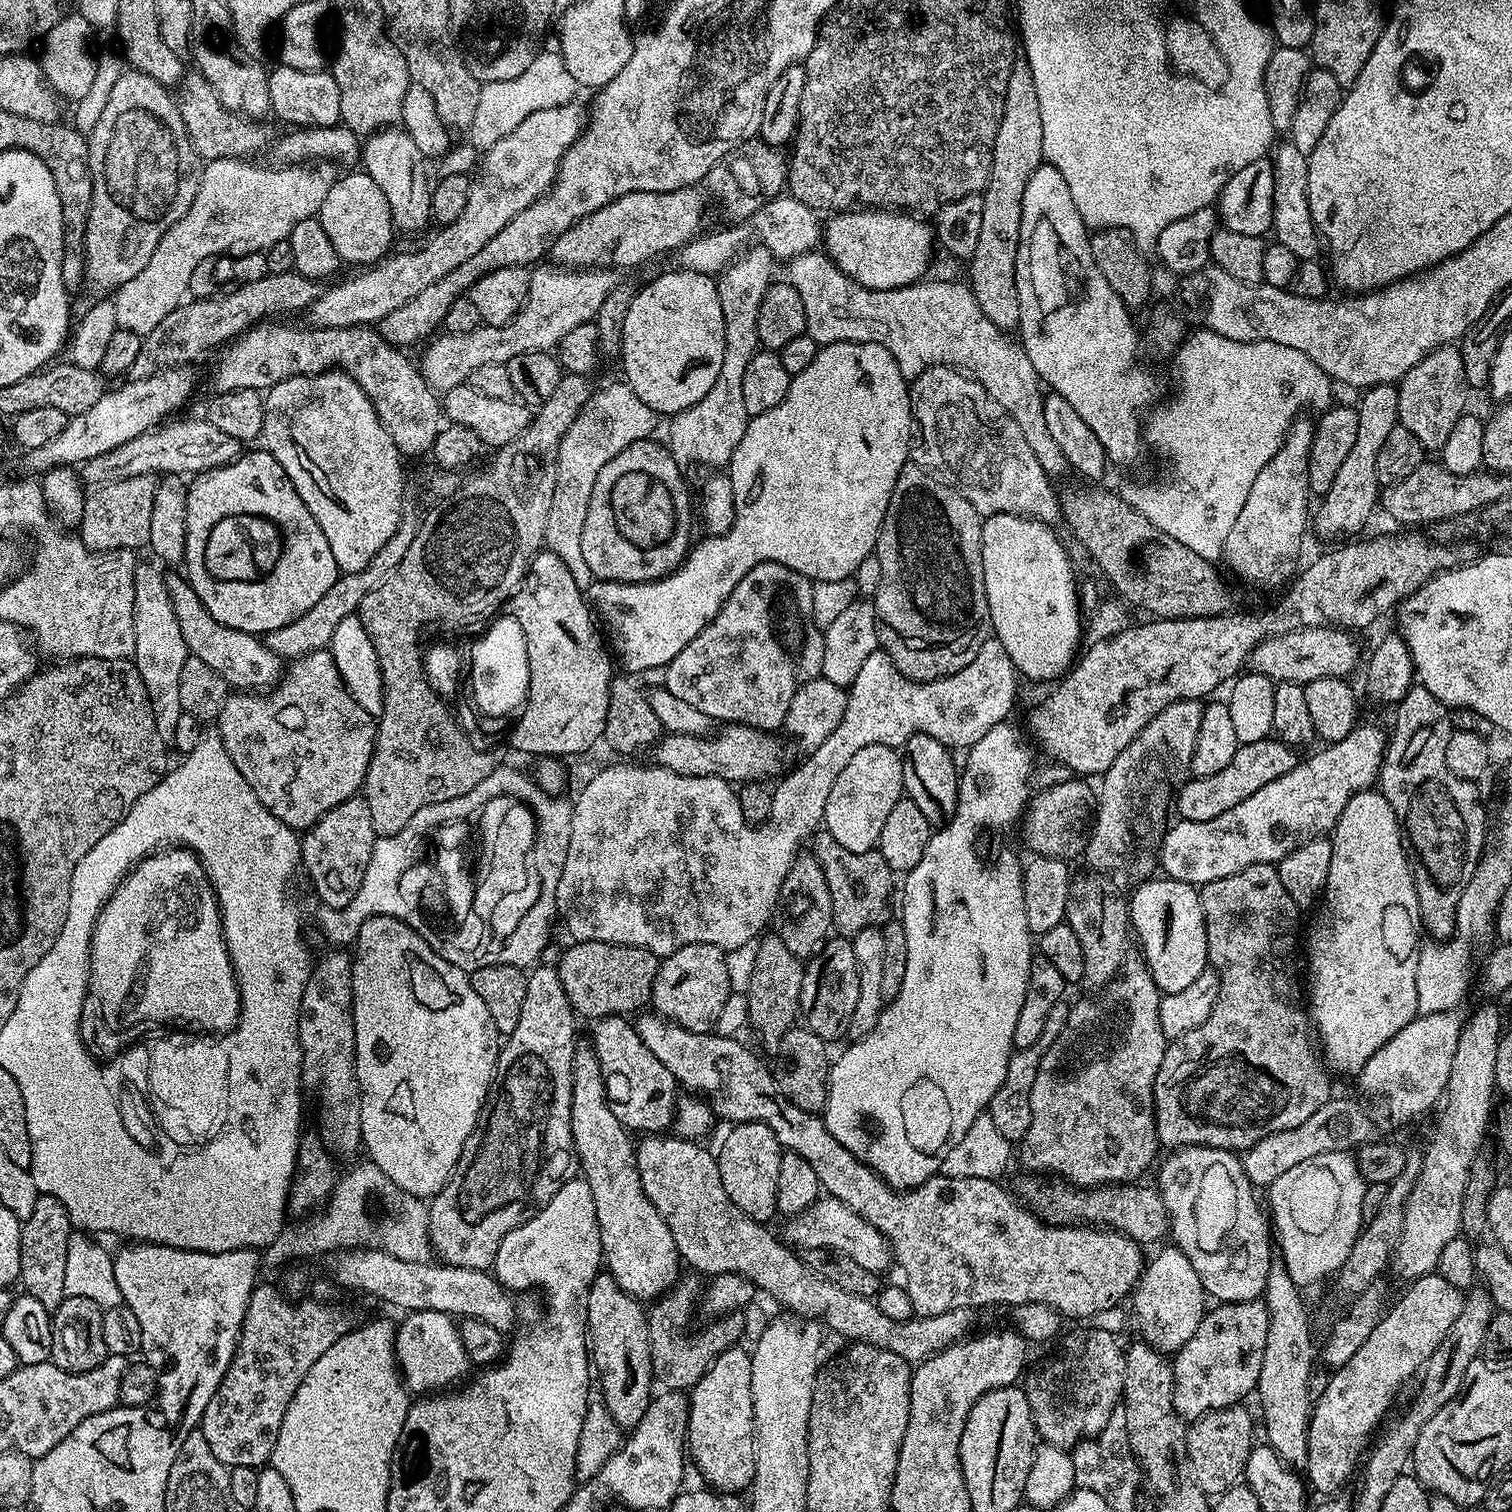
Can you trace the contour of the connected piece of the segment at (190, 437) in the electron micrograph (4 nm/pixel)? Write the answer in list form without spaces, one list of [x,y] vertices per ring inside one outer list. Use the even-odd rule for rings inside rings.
[[[206,418],[196,420],[178,420],[165,423],[155,430],[144,432],[137,438],[124,442],[114,450],[88,459],[81,465],[81,479],[90,486],[109,484],[122,478],[140,477],[155,474],[186,476],[199,475],[208,469],[220,468],[231,464],[241,453],[241,443],[219,430]]]

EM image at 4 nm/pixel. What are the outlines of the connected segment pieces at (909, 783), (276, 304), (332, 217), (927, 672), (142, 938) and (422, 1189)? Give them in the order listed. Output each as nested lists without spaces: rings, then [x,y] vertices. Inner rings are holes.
[[[914,734],[902,746],[904,762],[904,791],[922,810],[926,822],[933,826],[943,826],[951,820],[960,801],[958,764],[952,761],[953,753],[938,738],[930,734]]]
[[[295,270],[269,274],[258,278],[258,282],[241,283],[236,287],[240,288],[226,293],[224,297],[192,298],[170,310],[170,314],[166,314],[166,318],[162,318],[162,322],[158,322],[158,326],[143,337],[142,350],[138,350],[138,358],[134,358],[134,366],[130,366],[127,375],[134,380],[150,378],[167,368],[187,365],[192,362],[188,360],[196,359],[220,343],[223,345],[235,340],[265,318],[279,317],[276,316],[279,312],[308,309],[322,291],[321,281],[303,277]]]
[[[357,170],[349,176],[337,178],[322,202],[318,219],[345,265],[371,266],[389,255],[388,247],[394,237],[390,206],[386,202],[386,194],[378,190],[374,178],[370,178],[367,172]]]
[[[911,462],[904,465],[904,469],[898,474],[898,482],[894,486],[894,494],[890,498],[890,506],[884,515],[884,521],[880,527],[880,536],[876,540],[874,560],[880,563],[880,585],[876,588],[874,603],[876,606],[876,629],[880,639],[879,647],[898,666],[900,673],[911,680],[927,682],[941,680],[944,676],[954,674],[970,662],[982,650],[982,646],[993,635],[992,619],[990,618],[990,606],[986,598],[986,582],[982,570],[982,530],[980,529],[982,517],[979,512],[970,506],[968,499],[964,497],[953,485],[937,478],[926,468],[920,468]]]
[[[157,851],[145,856],[121,880],[96,919],[92,931],[92,961],[88,968],[112,968],[112,956],[136,958],[138,968],[140,964],[142,968],[160,968],[160,990],[162,998],[166,998],[166,1012],[178,1014],[178,1022],[186,1016],[190,1022],[204,1025],[208,1034],[228,1034],[236,1027],[240,1018],[240,987],[236,984],[236,971],[232,968],[230,945],[224,940],[216,893],[204,873],[204,865],[191,851]]]
[[[372,917],[361,927],[354,943],[352,962],[352,1017],[354,1018],[354,1042],[356,1043],[356,1077],[360,1087],[360,1117],[362,1118],[363,1151],[368,1151],[367,1159],[394,1182],[406,1194],[417,1198],[431,1198],[446,1186],[456,1169],[458,1158],[462,1154],[464,1144],[476,1128],[484,1100],[488,1091],[492,1089],[492,1079],[496,1077],[496,1063],[500,1057],[502,1037],[494,1026],[494,1018],[490,1018],[490,1010],[486,1010],[486,1002],[478,998],[478,990],[474,990],[469,973],[463,972],[459,964],[452,964],[444,957],[440,957],[418,933],[404,920],[398,917]]]

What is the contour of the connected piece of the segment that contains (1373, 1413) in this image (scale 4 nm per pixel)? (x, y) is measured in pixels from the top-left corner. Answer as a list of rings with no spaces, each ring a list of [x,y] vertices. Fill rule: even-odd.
[[[1435,1274],[1420,1276],[1405,1288],[1408,1289],[1397,1300],[1395,1297],[1394,1303],[1385,1311],[1378,1326],[1370,1330],[1366,1342],[1358,1346],[1350,1362],[1331,1373],[1322,1398],[1312,1405],[1312,1416],[1308,1419],[1306,1480],[1318,1491],[1328,1492],[1324,1494],[1336,1494],[1343,1489],[1340,1487],[1344,1479],[1365,1455],[1368,1431],[1387,1410],[1400,1383],[1411,1372],[1416,1374],[1423,1369],[1434,1350],[1438,1350],[1438,1342],[1446,1338],[1450,1326],[1454,1326],[1458,1314],[1462,1314],[1465,1293],[1450,1286],[1446,1278]]]

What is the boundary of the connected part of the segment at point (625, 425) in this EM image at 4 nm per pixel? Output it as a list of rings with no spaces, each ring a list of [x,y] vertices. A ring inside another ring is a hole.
[[[619,383],[597,387],[593,391],[578,418],[574,418],[570,430],[566,430],[558,450],[558,478],[554,482],[554,498],[546,518],[544,542],[547,551],[558,554],[558,558],[566,562],[566,570],[574,574],[574,582],[582,590],[594,583],[590,566],[586,566],[586,558],[582,558],[582,526],[586,526],[586,510],[590,510],[594,482],[598,482],[598,474],[610,458],[622,454],[622,450],[634,442],[649,439],[658,420],[658,413],[646,406],[627,383]]]

